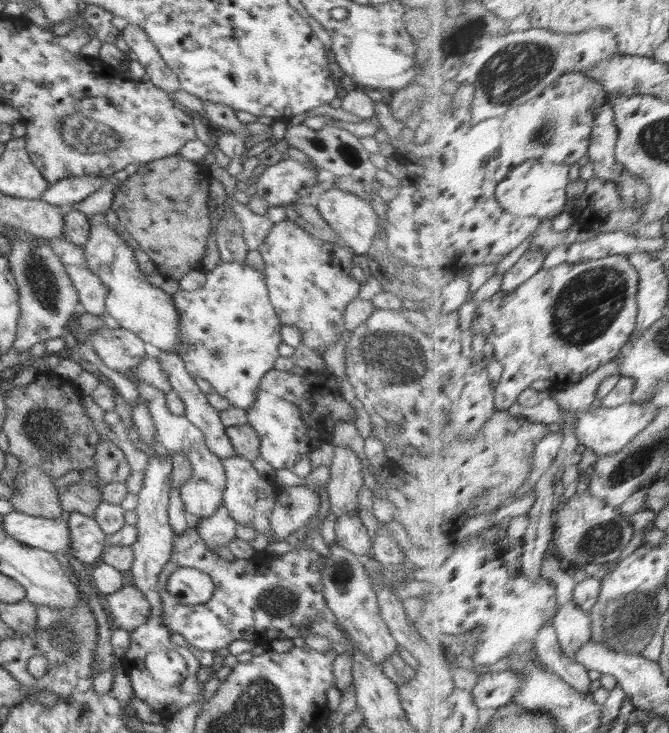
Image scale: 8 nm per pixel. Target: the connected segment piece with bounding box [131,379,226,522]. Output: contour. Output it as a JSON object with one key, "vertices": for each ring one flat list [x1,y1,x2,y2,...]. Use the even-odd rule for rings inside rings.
{"vertices":[[132,379,131,381,138,391,140,400,144,400,144,404,146,404,159,445,168,450,170,457,183,455,190,462,190,479,180,488,180,500,184,503,187,517,195,522,202,520,202,518,209,518,216,512,218,506,223,505,222,491,225,488,226,476,223,472,221,459,207,448,202,431,192,425,183,415,170,413,163,390,157,389,146,381,140,381,140,379]]}

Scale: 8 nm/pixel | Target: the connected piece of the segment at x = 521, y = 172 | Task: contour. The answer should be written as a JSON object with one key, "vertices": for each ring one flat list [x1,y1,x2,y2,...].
{"vertices":[[547,159,530,160,520,164,508,174,498,186,496,196,502,207,512,214,524,214,524,216,540,216,540,218,555,218,564,212,567,203,566,185,569,183,568,164,549,162]]}

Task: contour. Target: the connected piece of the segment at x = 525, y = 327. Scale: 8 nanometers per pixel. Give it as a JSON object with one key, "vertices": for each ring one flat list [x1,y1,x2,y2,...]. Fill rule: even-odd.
{"vertices":[[617,254,612,256,607,256,602,259,588,261,585,263,576,263,576,264,560,264,556,268,546,268,542,269,536,276,533,276,528,282,524,282,518,290,510,292,510,294,504,294,504,290,501,290,492,298,476,304,473,308,470,309,471,319,469,322,469,334,486,334,487,341,493,344,495,350,495,356,502,363,504,371,501,377,501,381,497,388,495,389,496,397,496,407,499,411,508,411,509,408,512,408,516,402,518,403,518,398,522,392,526,392,528,389,532,389,532,384,536,380,556,380,556,379,565,379,566,381,571,380,572,376,576,378,576,382,571,384,579,383,581,380,584,380,586,377,589,377,591,374,594,374,599,368,602,368,605,364,611,363,612,360,616,359,623,348,628,344,635,331,638,328,638,274,634,274,632,282,630,282,630,292,628,292,628,280,622,276,624,272,636,272,636,268,630,264,630,255]]}

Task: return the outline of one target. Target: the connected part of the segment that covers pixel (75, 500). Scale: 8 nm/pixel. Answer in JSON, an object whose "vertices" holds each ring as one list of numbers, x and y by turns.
{"vertices":[[77,481,70,483,63,492,58,491,58,497,62,510,92,517,96,513,96,507,103,502,100,489,89,482,84,486]]}

